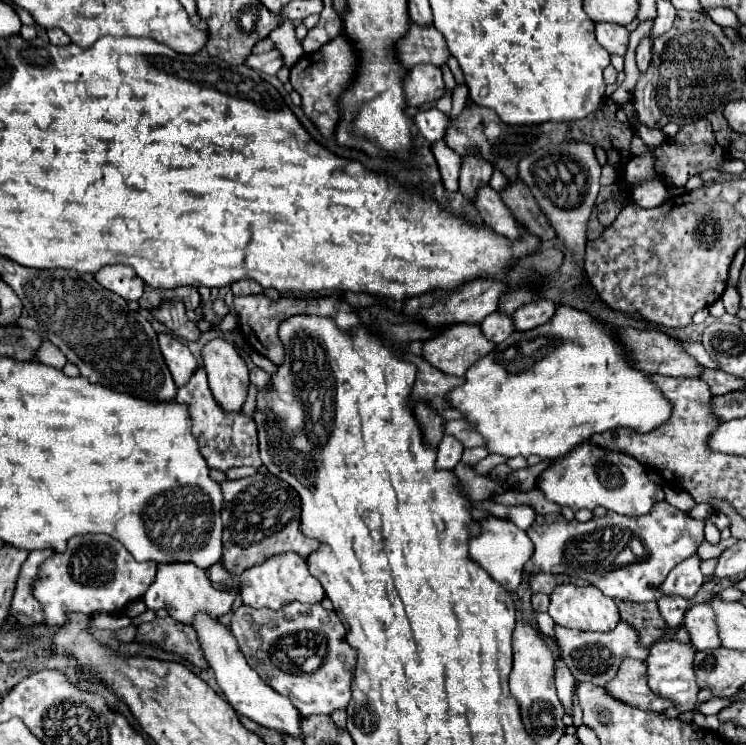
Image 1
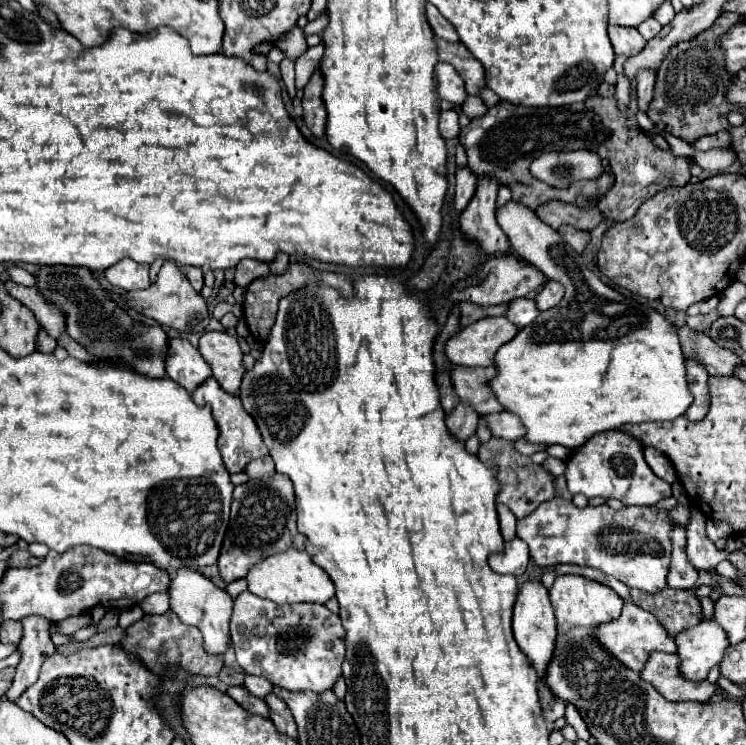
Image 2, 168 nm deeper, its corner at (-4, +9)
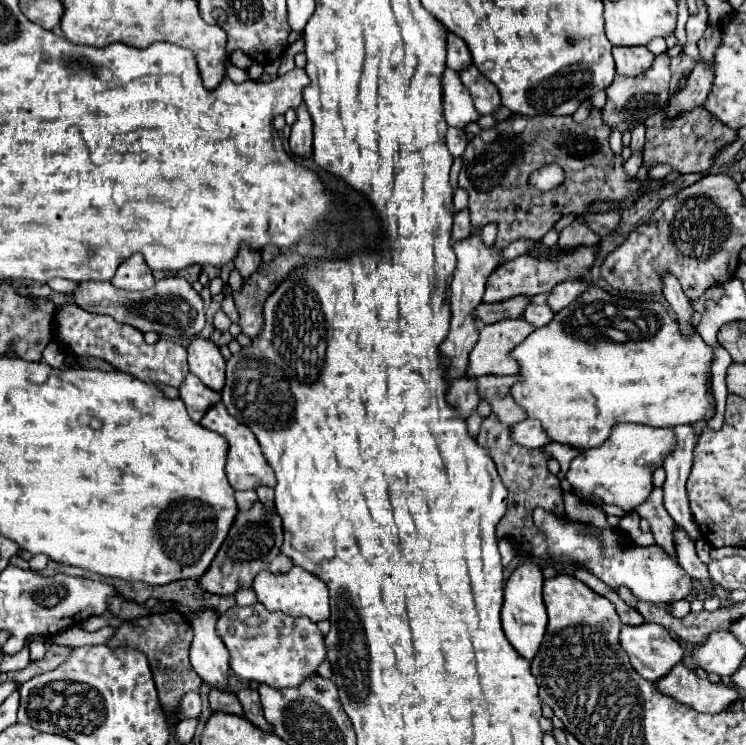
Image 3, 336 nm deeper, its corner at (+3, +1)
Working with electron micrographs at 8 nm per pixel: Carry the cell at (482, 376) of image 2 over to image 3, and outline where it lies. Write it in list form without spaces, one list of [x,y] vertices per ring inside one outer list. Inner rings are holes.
[[[476,376],[474,380],[478,384],[480,398],[490,404],[492,412],[498,416],[500,422],[512,426],[526,418],[524,410],[508,394],[510,386],[518,382],[516,376]]]

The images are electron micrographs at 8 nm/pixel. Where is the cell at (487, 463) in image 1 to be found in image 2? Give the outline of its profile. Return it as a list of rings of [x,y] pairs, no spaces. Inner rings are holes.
[[[521,438],[521,440],[517,440],[517,442],[515,442],[515,448],[517,448],[519,452],[523,452],[523,454],[531,456],[531,454],[535,454],[535,452],[545,450],[545,448],[547,448],[547,444],[533,444],[533,442],[529,442],[529,440]]]

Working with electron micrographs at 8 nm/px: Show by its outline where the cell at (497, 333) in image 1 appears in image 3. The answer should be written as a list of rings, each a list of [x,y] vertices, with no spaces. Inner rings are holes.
[[[528,304],[528,308],[522,314],[522,320],[528,320],[528,324],[532,324],[532,326],[542,326],[542,324],[548,324],[548,320],[552,320],[552,316],[554,316],[554,312],[550,312],[546,308],[546,304],[544,306]]]

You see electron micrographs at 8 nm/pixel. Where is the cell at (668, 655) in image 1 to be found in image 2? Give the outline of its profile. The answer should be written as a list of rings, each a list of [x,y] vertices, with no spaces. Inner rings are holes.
[[[707,620],[681,632],[677,638],[677,654],[681,658],[681,672],[689,680],[705,680],[707,672],[719,664],[729,648],[727,632],[715,622]]]

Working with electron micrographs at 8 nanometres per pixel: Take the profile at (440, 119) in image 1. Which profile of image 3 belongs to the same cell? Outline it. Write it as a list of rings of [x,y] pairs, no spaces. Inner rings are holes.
[[[448,126],[448,132],[446,132],[446,146],[448,146],[448,150],[450,150],[452,156],[462,156],[462,152],[464,152],[464,148],[466,148],[466,142],[468,142],[468,140],[466,140],[464,130]]]

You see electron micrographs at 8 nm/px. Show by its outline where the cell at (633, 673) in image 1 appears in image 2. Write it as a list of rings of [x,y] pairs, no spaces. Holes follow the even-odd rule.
[[[653,652],[647,668],[641,672],[641,678],[651,682],[655,690],[665,696],[667,700],[695,700],[695,702],[709,702],[717,690],[717,684],[707,680],[687,680],[679,672],[679,656]]]

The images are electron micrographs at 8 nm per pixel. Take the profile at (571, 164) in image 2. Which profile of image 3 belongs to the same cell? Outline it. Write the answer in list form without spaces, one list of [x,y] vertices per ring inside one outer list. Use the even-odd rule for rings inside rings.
[[[548,164],[536,172],[530,174],[528,182],[538,190],[552,190],[564,182],[564,170],[558,164]]]

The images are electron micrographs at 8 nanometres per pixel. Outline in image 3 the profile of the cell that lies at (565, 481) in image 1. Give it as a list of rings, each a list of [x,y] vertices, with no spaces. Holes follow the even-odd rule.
[[[616,424],[608,440],[598,446],[580,452],[570,462],[570,474],[566,480],[572,486],[572,494],[580,500],[600,498],[604,504],[616,504],[624,512],[634,512],[652,492],[652,470],[662,466],[662,460],[674,448],[672,428],[652,428],[642,424]]]

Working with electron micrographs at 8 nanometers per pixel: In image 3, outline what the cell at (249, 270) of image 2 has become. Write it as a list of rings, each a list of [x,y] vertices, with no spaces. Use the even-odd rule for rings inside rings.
[[[240,248],[234,266],[240,272],[242,280],[248,280],[248,276],[252,276],[260,268],[260,252],[250,252],[248,248]]]

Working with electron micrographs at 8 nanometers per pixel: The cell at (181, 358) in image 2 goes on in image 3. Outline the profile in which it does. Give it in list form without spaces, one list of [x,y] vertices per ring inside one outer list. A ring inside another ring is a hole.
[[[188,374],[188,376],[184,378],[184,384],[180,384],[178,392],[180,392],[180,400],[186,404],[186,410],[188,410],[190,418],[192,418],[194,422],[200,422],[200,418],[204,416],[204,412],[206,412],[212,404],[220,402],[220,394],[214,392],[214,390],[210,390],[208,386],[204,386],[204,384],[202,384],[196,376],[192,376],[192,374]]]

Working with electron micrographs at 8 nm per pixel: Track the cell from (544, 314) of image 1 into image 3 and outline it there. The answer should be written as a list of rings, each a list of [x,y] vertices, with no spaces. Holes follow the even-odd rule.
[[[564,280],[556,288],[552,288],[546,304],[552,308],[552,312],[560,312],[572,300],[576,300],[580,296],[580,292],[584,292],[586,288],[588,288],[588,282],[582,282],[582,280]]]

